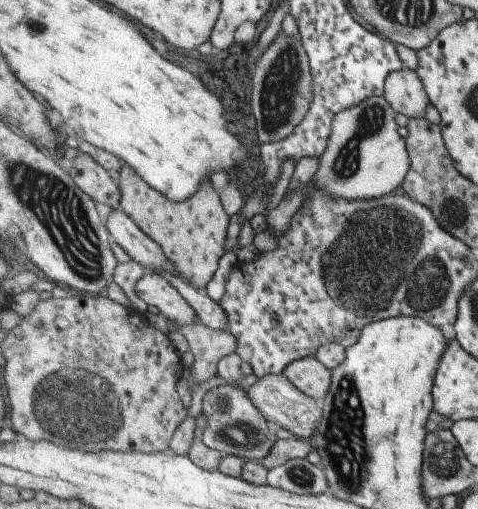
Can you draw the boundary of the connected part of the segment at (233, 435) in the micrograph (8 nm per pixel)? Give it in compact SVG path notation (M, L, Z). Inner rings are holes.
M219 385L207 391L202 400L202 413L207 416L209 424L201 432L204 443L224 455L237 455L260 462L273 450L279 439L276 428L253 404L247 392L232 385Z

